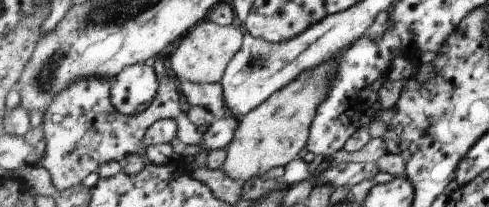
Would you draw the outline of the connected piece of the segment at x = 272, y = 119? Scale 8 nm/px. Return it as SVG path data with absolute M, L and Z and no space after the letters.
M339 57L301 73L293 83L241 118L233 141L227 148L223 171L243 185L267 175L275 167L287 167L293 159L297 159L308 144L311 125L318 117L319 107L327 101L327 95L331 95L335 79L339 79Z

